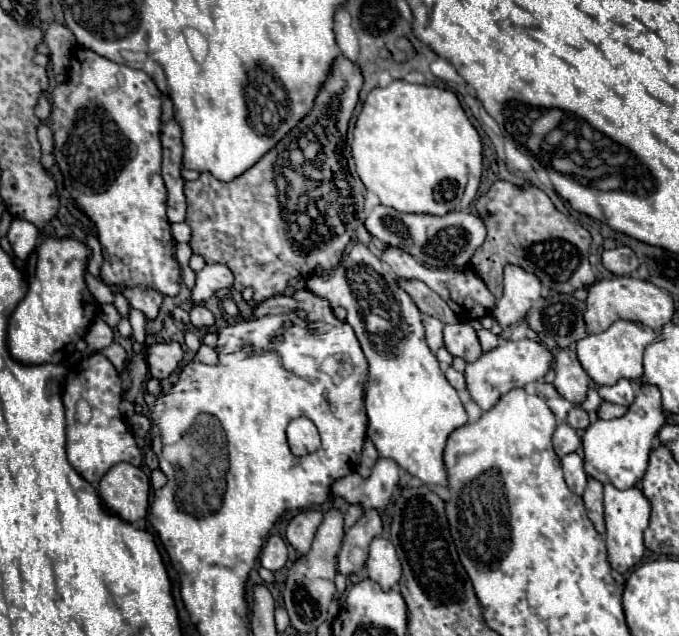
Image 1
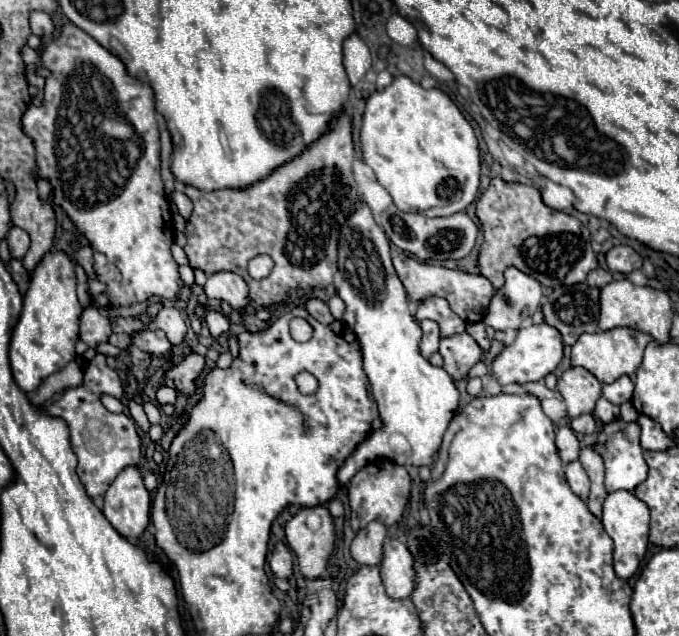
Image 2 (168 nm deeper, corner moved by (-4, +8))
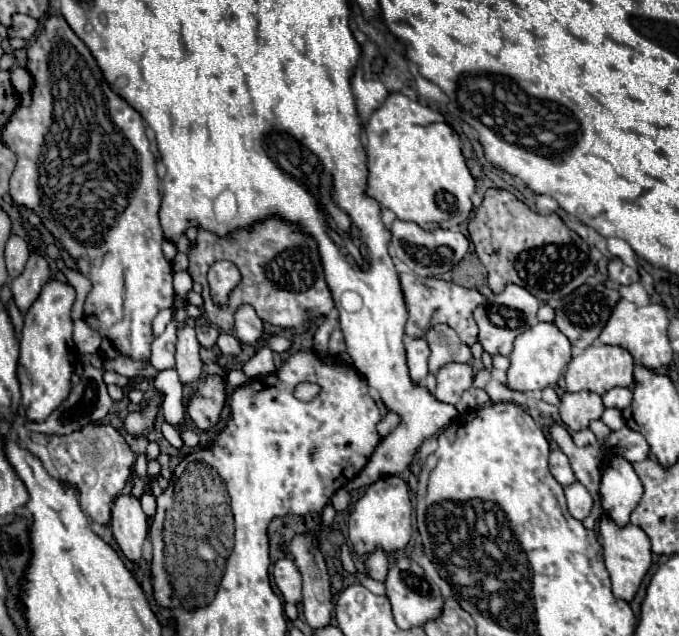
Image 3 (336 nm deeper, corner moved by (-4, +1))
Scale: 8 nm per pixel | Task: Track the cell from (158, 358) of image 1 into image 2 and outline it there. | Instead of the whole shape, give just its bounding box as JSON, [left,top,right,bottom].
[165,352,205,396]

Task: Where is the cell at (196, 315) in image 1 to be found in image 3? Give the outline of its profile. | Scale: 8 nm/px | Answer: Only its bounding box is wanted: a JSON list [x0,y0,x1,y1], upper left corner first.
[217,333,241,357]

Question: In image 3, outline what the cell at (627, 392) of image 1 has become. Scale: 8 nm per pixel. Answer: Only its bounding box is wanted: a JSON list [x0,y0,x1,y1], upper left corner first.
[603,387,631,409]

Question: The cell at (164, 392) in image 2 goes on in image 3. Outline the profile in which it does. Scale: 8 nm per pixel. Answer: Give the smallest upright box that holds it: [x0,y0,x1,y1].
[161,423,183,449]

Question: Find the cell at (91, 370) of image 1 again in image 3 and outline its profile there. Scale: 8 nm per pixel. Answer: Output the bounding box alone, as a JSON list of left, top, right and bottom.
[11,417,135,525]

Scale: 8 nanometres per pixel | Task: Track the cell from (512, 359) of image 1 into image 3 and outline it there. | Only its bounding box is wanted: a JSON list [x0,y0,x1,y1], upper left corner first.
[507,323,571,391]

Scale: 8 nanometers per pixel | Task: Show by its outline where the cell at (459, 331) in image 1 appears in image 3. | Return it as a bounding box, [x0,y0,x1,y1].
[435,363,473,403]

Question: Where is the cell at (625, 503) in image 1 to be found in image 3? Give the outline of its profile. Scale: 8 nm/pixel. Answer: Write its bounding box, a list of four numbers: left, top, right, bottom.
[599,517,651,603]

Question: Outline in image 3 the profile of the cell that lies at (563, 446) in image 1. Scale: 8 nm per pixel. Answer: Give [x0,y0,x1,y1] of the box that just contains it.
[549,449,575,485]

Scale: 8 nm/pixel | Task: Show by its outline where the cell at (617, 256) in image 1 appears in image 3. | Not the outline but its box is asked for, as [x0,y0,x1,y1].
[609,259,639,285]

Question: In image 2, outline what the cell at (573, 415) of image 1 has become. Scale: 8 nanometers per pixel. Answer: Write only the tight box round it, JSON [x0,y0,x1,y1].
[571,414,595,434]

